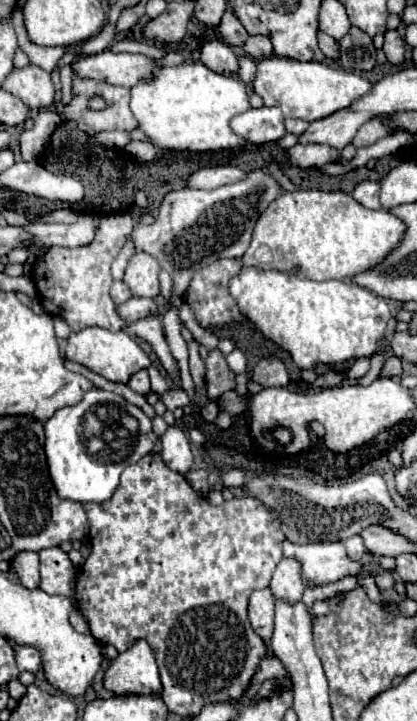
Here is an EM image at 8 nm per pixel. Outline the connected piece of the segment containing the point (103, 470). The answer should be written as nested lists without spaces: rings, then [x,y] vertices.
[[[92,388],[88,390],[88,394],[84,394],[84,398],[74,404],[74,406],[64,406],[60,410],[54,412],[52,418],[48,418],[48,422],[44,424],[46,428],[46,460],[48,460],[48,470],[50,470],[50,478],[54,482],[54,488],[58,492],[60,498],[70,498],[76,502],[106,502],[108,498],[112,498],[112,494],[116,492],[118,484],[120,484],[120,474],[126,468],[126,464],[122,462],[100,462],[96,460],[92,454],[88,454],[86,444],[84,444],[84,428],[82,428],[82,420],[84,414],[94,406],[94,404],[116,404],[122,410],[126,410],[130,416],[134,416],[140,424],[140,430],[152,430],[152,420],[136,406],[136,414],[132,414],[132,404],[126,402],[124,398],[120,398],[114,392],[106,392],[100,388]]]

